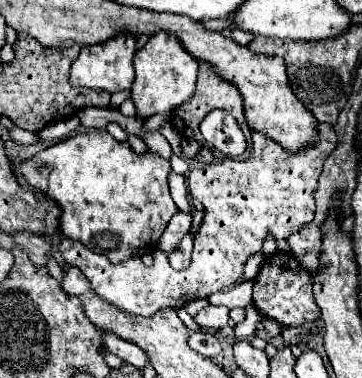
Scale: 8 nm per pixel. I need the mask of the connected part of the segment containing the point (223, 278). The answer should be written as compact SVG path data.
M317 124L315 130L317 136L313 144L297 154L289 154L289 150L271 138L255 132L253 152L247 160L223 160L219 164L195 164L191 168L187 188L193 198L203 202L205 218L195 234L193 262L187 270L173 270L163 250L153 252L151 268L147 268L137 256L121 264L111 264L103 254L95 254L81 242L69 238L59 242L59 252L71 266L77 266L87 276L93 290L103 300L129 314L145 318L163 308L181 308L195 298L209 298L217 290L229 290L241 280L247 258L261 250L267 234L275 236L279 252L289 252L287 236L313 220L317 178L321 174L323 160L337 146L333 126Z

